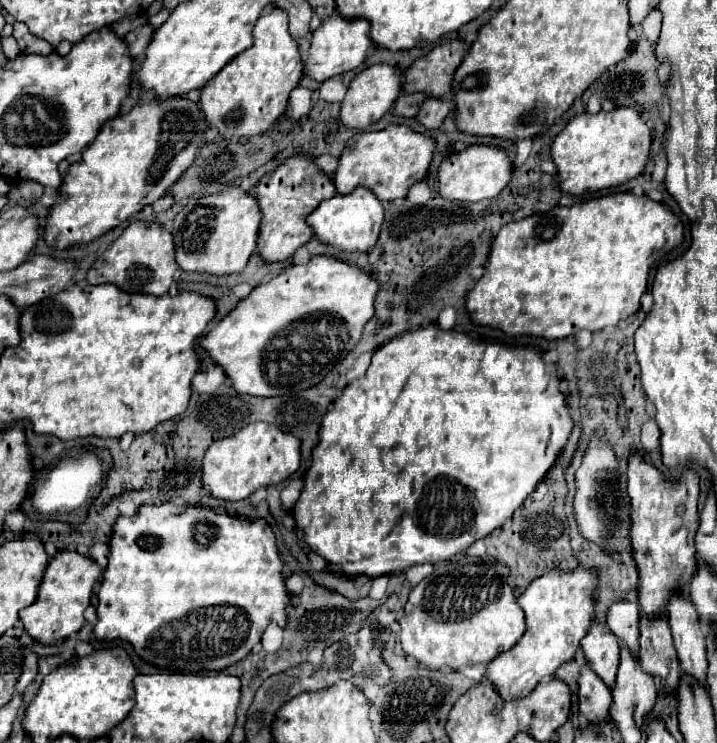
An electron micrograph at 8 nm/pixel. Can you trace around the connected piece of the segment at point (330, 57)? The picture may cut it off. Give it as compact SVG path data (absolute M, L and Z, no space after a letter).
M339 13L327 17L317 31L313 31L311 35L311 47L305 59L305 67L307 67L307 75L313 81L323 83L325 79L333 77L333 75L343 75L347 71L357 69L363 61L365 61L365 53L371 47L371 39L369 39L369 23L365 19L345 19Z

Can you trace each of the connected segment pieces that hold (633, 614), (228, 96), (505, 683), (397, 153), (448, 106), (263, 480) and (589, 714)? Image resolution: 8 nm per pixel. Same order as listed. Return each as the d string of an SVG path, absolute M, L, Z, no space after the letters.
M617 601L607 609L609 629L627 643L627 647L639 653L639 605L633 601Z
M281 9L265 11L253 27L253 45L225 65L203 89L201 111L223 139L249 139L269 131L287 107L289 93L303 75L297 41L287 31L287 15Z
M583 567L573 571L551 569L527 585L527 589L517 599L525 611L525 635L509 651L497 655L489 665L485 665L485 679L495 685L503 699L529 695L541 679L551 677L559 665L573 659L575 651L579 649L579 641L587 635L587 629L595 617L595 585L597 575Z
M389 125L383 131L355 133L341 157L333 175L337 195L347 195L357 187L367 187L379 201L395 201L407 195L407 189L427 175L435 141L423 133L415 133L405 125Z
M425 99L415 119L425 129L439 129L443 119L453 111L453 101L441 101L441 99Z
M251 423L239 433L215 441L203 457L201 485L215 499L241 501L261 487L277 485L299 467L301 441L289 433L279 431L275 425Z
M583 665L579 671L579 711L585 717L585 721L605 721L609 717L609 705L611 705L611 689L593 673L589 665Z

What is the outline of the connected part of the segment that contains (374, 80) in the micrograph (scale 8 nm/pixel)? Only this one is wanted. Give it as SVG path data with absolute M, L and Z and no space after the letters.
M371 65L357 73L353 81L347 87L347 95L341 101L341 113L339 119L347 129L359 129L365 131L371 123L379 121L395 103L395 99L401 95L401 75L391 65Z

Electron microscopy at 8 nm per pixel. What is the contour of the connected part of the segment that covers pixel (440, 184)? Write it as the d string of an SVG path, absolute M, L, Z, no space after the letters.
M473 145L447 157L437 173L437 193L449 201L481 201L497 197L509 183L513 173L511 159L503 149L489 145Z

